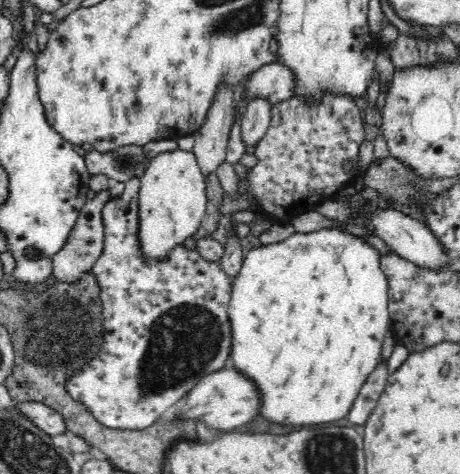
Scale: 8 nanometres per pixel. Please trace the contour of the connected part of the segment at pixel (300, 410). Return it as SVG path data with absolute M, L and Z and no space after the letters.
M320 228L317 232L298 233L287 237L287 240L275 244L262 245L251 249L247 254L240 272L232 278L232 296L228 305L228 316L231 324L232 346L229 354L234 368L247 376L258 388L262 408L257 420L262 417L268 422L284 424L284 426L310 426L322 422L334 422L348 414L352 402L366 382L368 375L381 360L382 342L390 329L389 284L387 276L381 269L382 255L370 246L366 240L337 228Z

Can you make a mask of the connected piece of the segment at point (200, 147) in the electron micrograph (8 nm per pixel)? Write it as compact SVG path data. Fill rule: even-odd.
M222 80L220 88L218 88L214 100L212 100L204 124L192 133L195 140L192 151L205 177L216 173L216 168L226 160L229 134L232 128L232 122L234 122L234 91L236 91L236 88L229 86L227 82L223 82Z

